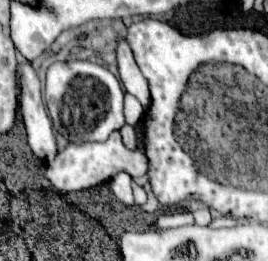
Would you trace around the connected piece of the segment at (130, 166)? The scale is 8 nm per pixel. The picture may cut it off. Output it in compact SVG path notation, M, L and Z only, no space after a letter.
M112 132L106 142L68 144L62 152L58 152L54 162L48 164L46 178L60 192L80 192L80 190L88 190L88 188L94 188L98 184L112 180L118 172L126 172L132 178L140 178L148 174L148 158L142 148L130 150L128 146L124 146L120 132Z

